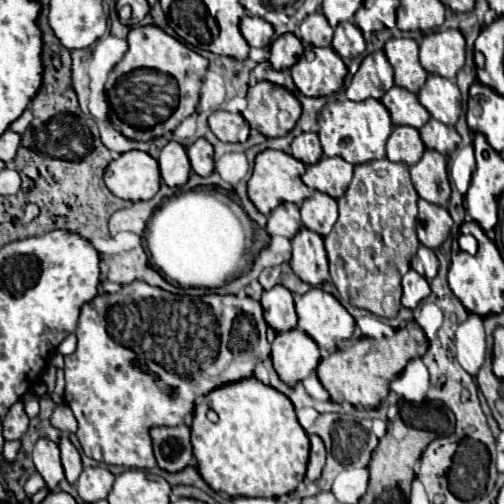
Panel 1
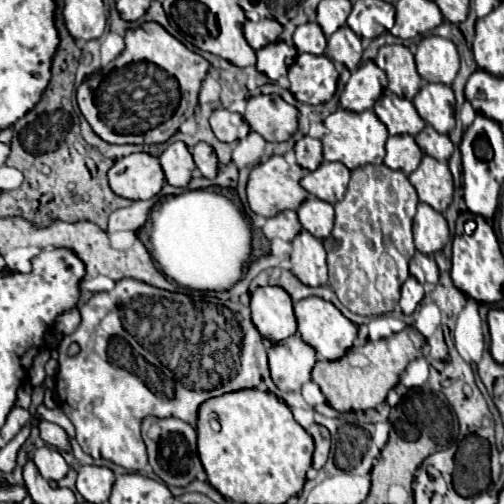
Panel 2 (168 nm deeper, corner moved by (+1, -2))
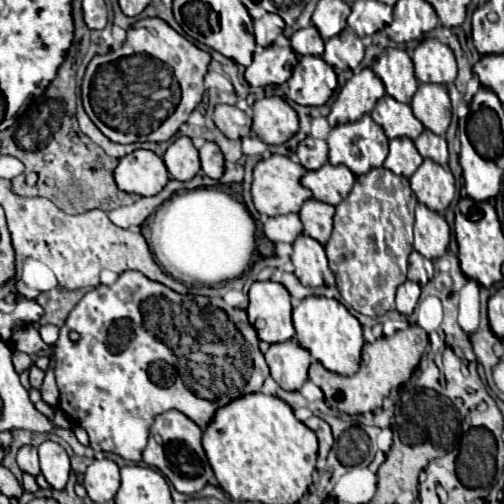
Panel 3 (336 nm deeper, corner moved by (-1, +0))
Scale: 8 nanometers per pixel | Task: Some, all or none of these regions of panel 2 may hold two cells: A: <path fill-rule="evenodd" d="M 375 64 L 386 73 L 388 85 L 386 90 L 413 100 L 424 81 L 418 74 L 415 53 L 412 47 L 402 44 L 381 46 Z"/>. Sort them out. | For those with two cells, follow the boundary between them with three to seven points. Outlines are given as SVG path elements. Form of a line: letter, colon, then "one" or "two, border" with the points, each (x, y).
A: one

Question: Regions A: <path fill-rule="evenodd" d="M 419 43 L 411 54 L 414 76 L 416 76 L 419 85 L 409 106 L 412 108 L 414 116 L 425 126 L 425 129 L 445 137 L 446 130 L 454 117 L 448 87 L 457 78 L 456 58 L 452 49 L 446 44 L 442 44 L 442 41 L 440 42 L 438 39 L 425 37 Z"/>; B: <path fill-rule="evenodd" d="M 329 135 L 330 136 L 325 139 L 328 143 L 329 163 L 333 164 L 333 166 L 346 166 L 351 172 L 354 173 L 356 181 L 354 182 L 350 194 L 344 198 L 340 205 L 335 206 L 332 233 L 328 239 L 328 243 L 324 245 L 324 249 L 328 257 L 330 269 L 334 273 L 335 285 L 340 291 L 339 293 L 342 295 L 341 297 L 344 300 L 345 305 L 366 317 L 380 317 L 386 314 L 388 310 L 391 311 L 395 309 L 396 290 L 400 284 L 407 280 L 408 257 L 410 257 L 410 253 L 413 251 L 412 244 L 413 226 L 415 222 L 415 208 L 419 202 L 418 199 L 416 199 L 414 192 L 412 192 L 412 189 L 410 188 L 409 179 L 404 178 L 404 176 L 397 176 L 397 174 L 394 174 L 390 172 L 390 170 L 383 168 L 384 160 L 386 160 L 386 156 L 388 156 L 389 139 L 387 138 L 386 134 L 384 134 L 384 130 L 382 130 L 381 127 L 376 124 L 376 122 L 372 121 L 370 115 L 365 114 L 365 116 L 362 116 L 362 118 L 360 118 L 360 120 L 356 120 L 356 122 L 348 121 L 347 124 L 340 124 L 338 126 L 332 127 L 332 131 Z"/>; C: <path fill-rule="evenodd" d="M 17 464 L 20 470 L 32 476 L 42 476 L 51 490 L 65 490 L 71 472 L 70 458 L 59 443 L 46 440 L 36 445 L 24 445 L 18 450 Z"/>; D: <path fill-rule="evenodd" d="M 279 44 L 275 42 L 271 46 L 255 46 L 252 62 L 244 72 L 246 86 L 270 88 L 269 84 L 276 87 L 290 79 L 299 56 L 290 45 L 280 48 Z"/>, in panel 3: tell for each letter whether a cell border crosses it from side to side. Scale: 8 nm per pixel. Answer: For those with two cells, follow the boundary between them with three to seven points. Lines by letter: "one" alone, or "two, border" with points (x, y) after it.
A: two, border (419, 83), (433, 82), (443, 84), (447, 88)
B: two, border (382, 167), (374, 167), (363, 174), (355, 176)
C: two, border (36, 445), (38, 465), (41, 472)
D: one

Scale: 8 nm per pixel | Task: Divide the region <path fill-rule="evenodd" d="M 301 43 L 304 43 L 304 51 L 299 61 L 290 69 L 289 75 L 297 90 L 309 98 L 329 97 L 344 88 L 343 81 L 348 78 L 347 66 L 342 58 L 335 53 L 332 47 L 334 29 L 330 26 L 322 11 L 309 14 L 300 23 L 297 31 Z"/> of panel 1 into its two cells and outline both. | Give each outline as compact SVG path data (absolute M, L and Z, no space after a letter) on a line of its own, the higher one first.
M322 11L309 14L300 23L297 31L301 43L317 47L332 47L334 29L330 26Z
M307 44L304 45L302 57L290 69L289 75L294 86L303 96L309 98L320 98L321 96L333 98L340 89L344 88L343 81L348 78L348 70L342 58L333 50L333 47L325 48Z

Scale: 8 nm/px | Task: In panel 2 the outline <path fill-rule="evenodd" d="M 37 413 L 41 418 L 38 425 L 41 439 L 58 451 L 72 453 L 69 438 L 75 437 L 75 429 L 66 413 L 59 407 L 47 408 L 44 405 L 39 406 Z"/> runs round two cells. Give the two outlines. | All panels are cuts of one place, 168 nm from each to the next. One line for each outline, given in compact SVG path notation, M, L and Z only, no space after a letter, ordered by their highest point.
M40 405L37 413L40 415L41 420L46 420L63 428L69 438L75 437L74 425L59 407L47 408L44 405Z
M41 420L39 425L39 435L47 445L55 446L58 451L72 453L72 446L70 446L70 440L66 431L57 424L51 424L46 420Z

